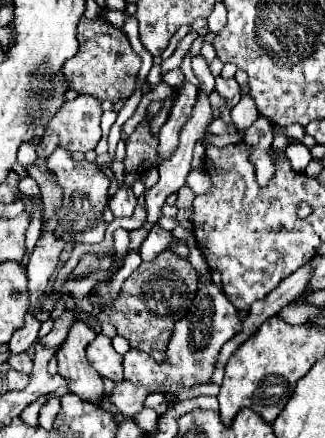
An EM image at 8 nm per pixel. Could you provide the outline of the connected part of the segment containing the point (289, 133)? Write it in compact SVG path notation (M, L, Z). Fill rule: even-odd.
M293 123L293 125L285 125L285 127L273 127L275 131L279 131L281 135L285 135L285 137L293 137L293 139L303 139L305 137L305 133L303 133L303 127L301 125L297 125L297 123Z

